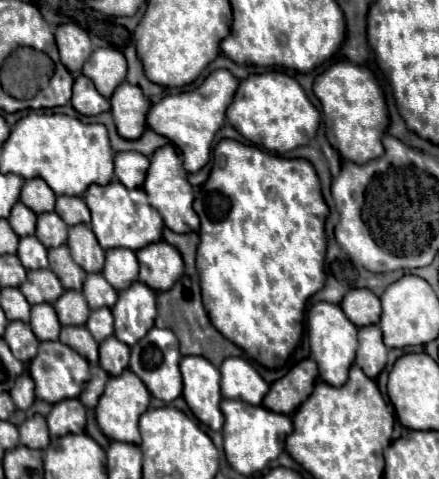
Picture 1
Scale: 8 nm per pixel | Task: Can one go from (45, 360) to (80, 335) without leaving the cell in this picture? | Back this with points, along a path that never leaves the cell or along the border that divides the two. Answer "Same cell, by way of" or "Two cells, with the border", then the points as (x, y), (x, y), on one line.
Two cells, with the border (59, 339), (63, 344), (67, 344), (69, 348), (77, 352), (78, 355), (85, 358), (90, 365)

